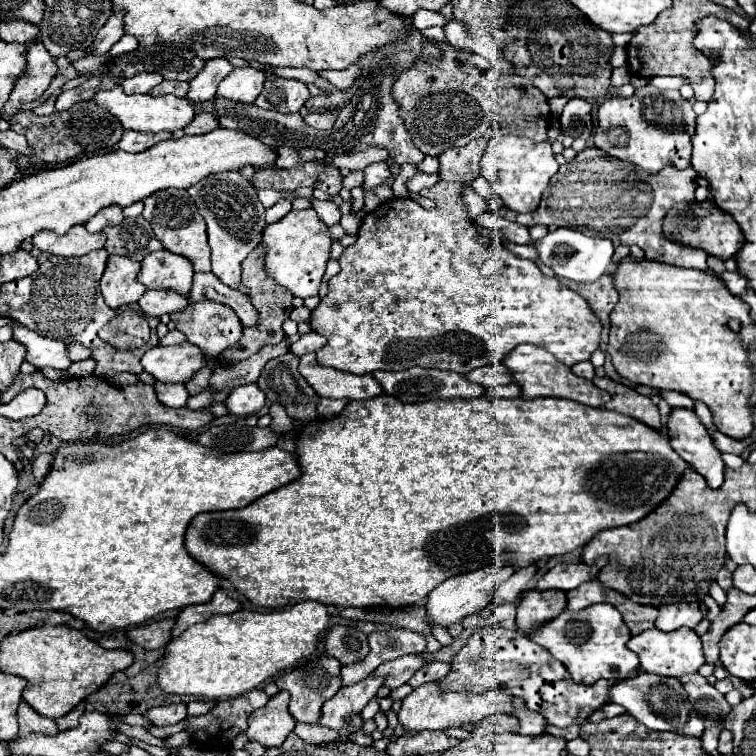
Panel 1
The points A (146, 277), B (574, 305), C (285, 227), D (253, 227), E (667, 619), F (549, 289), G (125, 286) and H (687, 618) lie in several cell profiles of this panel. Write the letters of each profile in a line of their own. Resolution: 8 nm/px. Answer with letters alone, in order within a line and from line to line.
A
B F
C
D
E H
G

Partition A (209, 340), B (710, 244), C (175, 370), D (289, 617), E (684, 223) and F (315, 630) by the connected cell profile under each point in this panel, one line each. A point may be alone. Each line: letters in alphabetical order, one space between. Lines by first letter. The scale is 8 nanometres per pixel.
A
B E
C
D F

